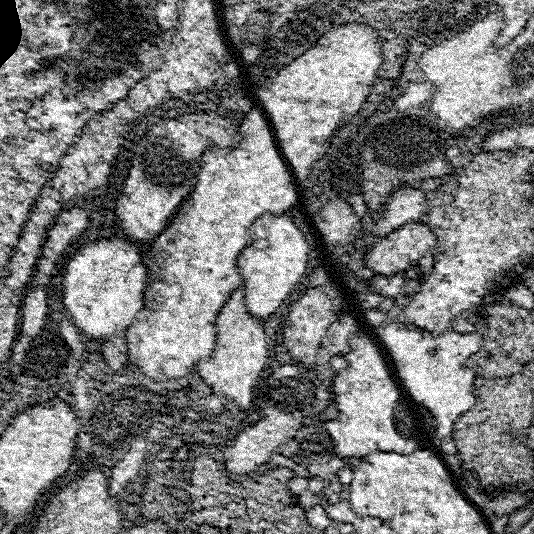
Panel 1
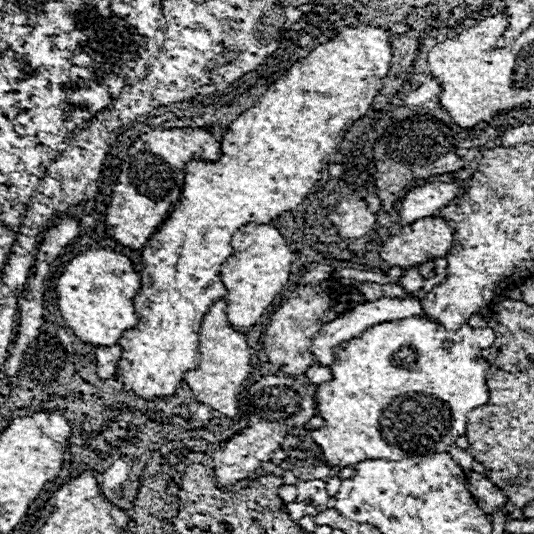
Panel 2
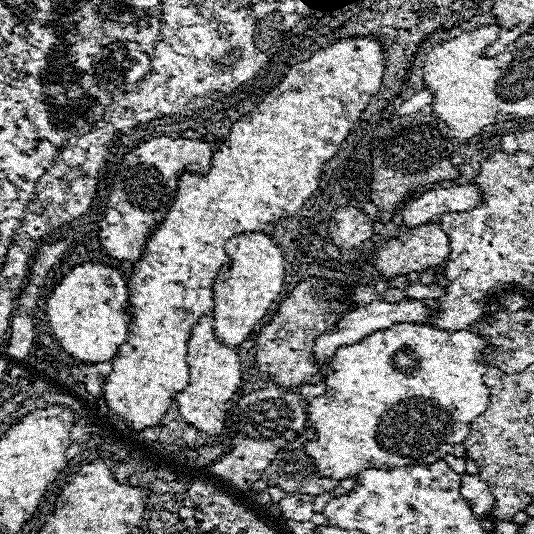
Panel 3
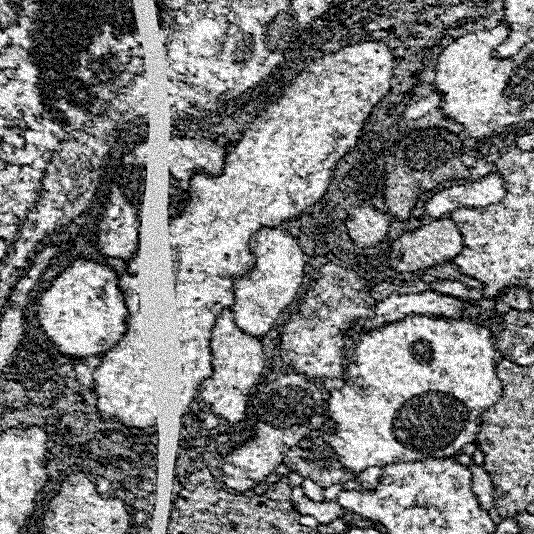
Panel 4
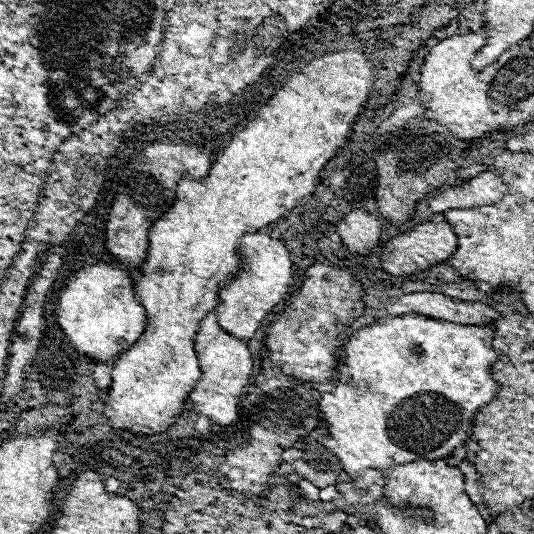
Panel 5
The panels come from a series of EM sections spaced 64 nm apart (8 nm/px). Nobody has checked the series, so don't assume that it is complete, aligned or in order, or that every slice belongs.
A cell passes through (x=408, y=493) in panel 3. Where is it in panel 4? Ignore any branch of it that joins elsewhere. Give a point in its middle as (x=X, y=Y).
(x=427, y=505)

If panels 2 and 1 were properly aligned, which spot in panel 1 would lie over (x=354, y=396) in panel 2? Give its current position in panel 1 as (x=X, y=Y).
(x=371, y=387)

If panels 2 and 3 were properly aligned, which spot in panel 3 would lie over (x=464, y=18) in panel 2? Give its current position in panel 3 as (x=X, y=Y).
(x=462, y=21)

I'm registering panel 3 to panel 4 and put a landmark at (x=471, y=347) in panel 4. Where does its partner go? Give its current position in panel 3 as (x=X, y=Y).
(x=460, y=352)

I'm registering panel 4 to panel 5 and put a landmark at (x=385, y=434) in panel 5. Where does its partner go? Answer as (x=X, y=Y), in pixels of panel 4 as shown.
(x=392, y=434)

